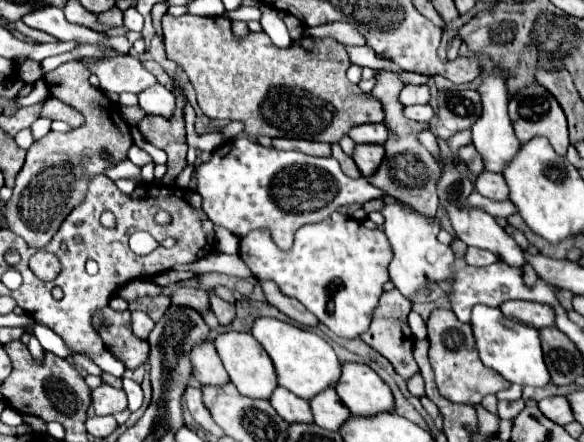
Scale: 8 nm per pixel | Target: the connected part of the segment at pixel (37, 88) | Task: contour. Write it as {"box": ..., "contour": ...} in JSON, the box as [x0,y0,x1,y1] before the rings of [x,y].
{"box":[19,79,48,107],"contour":[[[43,79],[38,80],[34,84],[33,91],[26,96],[19,98],[19,106],[26,107],[42,101],[48,93],[47,84]]]}

